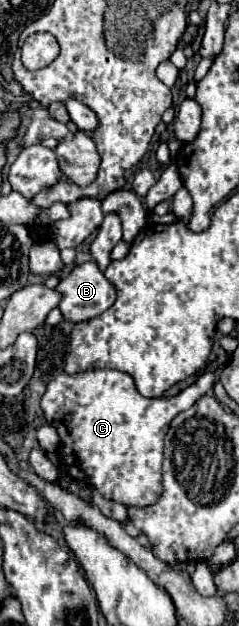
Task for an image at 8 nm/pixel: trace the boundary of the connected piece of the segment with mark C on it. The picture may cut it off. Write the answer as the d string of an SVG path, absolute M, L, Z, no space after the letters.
M85 370L85 372L79 372L79 374L67 374L67 372L61 372L59 376L55 376L49 384L47 384L47 390L43 394L43 400L41 400L41 410L45 414L45 420L47 424L51 424L59 438L61 438L61 444L59 444L59 454L61 454L61 468L65 470L67 476L75 478L75 480L83 480L85 484L93 486L105 500L113 500L113 502L119 502L123 506L137 506L137 508L145 508L145 506L151 506L159 500L161 492L163 492L163 484L161 484L161 462L163 462L163 438L169 430L169 422L175 418L175 414L179 414L181 410L187 410L189 406L193 406L197 402L199 396L203 396L207 390L211 390L215 384L215 374L203 374L199 376L199 380L195 384L191 384L189 388L185 388L181 394L173 396L173 398L143 398L139 392L137 392L137 386L133 382L133 376L125 374L125 372L119 372L119 370Z

